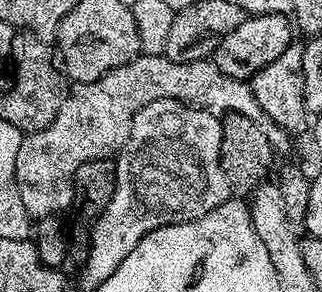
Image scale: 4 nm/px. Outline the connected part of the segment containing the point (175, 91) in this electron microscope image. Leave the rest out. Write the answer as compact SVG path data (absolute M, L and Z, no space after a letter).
M141 54L133 60L125 60L122 66L110 70L94 82L76 84L62 102L62 110L58 110L54 122L21 139L16 159L16 181L28 217L41 220L71 209L77 199L72 183L78 166L87 160L115 157L130 139L134 114L138 114L142 106L150 106L150 102L159 100L181 100L183 104L193 104L195 108L204 108L207 112L217 114L242 114L262 126L262 134L266 134L276 150L286 147L290 140L289 133L283 132L264 113L262 106L258 106L251 83L230 78L230 74L222 74L222 70L218 70L211 59L187 64L174 62L163 54Z

